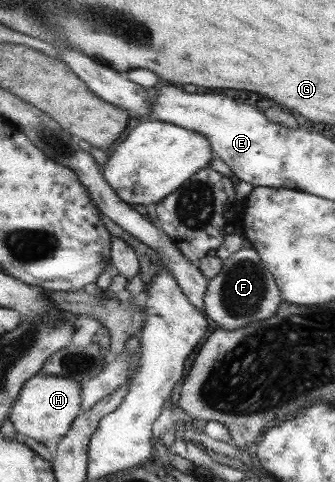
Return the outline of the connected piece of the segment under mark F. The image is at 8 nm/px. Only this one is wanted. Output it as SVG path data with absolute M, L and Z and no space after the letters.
M251 246L241 247L223 260L220 272L214 278L207 280L202 313L208 320L212 320L216 324L216 328L234 330L252 321L265 320L272 316L282 301L279 294L271 272L268 272L257 252Z

